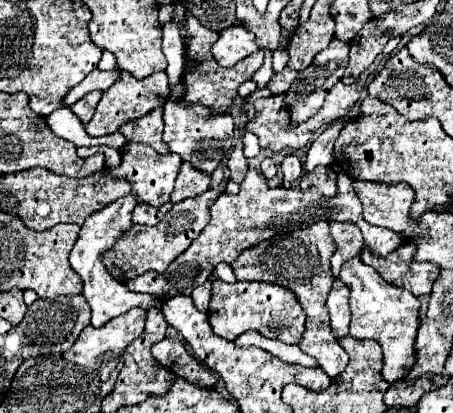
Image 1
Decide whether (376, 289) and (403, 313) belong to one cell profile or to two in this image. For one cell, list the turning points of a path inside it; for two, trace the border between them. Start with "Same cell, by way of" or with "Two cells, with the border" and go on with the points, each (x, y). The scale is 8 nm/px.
Same cell, by way of (388, 304)

